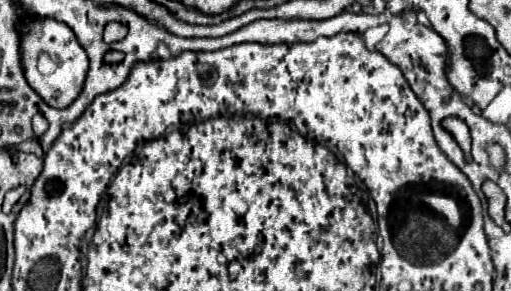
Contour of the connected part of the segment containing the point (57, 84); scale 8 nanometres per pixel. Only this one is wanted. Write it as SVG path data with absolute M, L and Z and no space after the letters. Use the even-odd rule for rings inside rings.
M25 18L21 28L21 58L25 66L25 76L29 86L53 108L67 108L83 90L83 82L87 76L89 60L77 42L71 28L57 20L29 20ZM45 53L47 65L45 71L38 69L41 54ZM49 56L49 66L48 66Z

